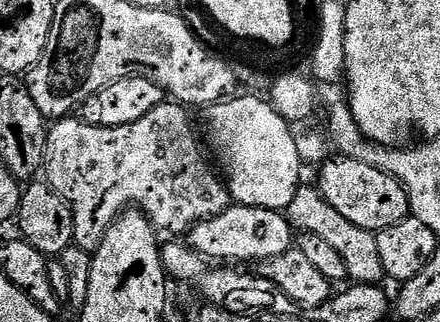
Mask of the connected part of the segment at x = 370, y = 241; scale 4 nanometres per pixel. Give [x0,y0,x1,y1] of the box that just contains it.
[285,186,384,285]

